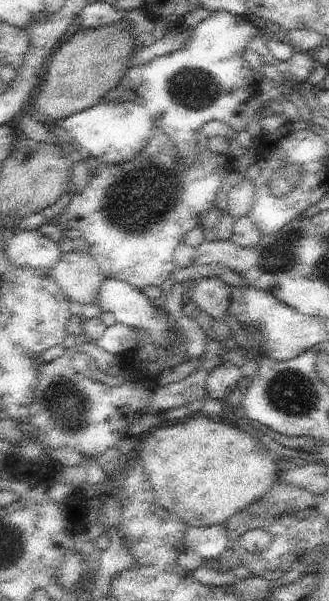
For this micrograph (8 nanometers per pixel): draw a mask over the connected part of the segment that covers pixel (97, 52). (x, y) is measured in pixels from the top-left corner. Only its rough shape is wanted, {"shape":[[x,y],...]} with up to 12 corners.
{"shape":[[133,25],[82,28],[48,59],[32,100],[49,126],[120,85]]}

